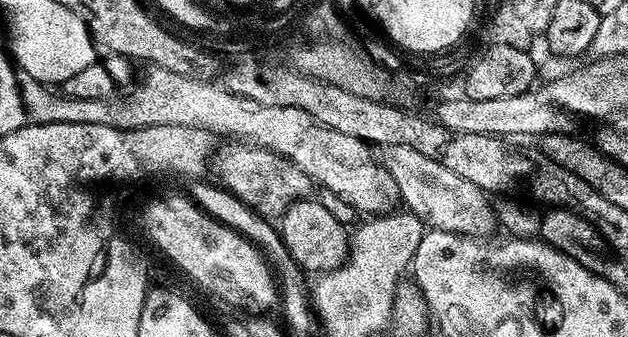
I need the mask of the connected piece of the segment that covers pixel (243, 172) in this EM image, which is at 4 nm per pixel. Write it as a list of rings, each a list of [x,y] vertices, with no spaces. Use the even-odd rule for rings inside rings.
[[[232,146],[215,153],[210,168],[216,171],[215,179],[223,187],[236,195],[246,207],[272,222],[283,216],[284,211],[294,202],[307,200],[313,195],[314,185],[310,177],[302,174],[298,166],[294,166],[286,158],[265,148],[251,146]]]

